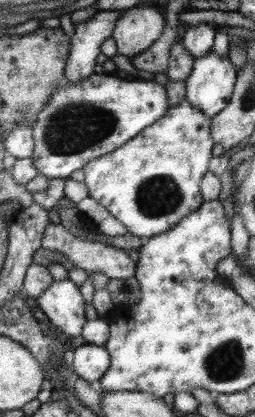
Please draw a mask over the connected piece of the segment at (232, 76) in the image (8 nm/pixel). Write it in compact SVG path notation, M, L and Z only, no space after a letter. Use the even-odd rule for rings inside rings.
M211 51L208 56L202 56L193 63L191 73L185 81L185 99L209 117L216 116L231 102L234 82L236 82L236 70L232 62L228 58L220 58L218 54Z

